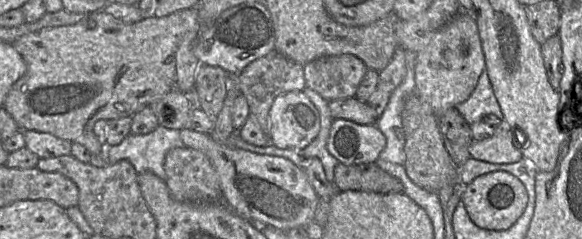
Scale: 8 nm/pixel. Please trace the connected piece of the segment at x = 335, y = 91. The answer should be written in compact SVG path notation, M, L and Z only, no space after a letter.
M352 54L320 57L303 65L303 69L306 86L329 102L355 97L368 70Z

